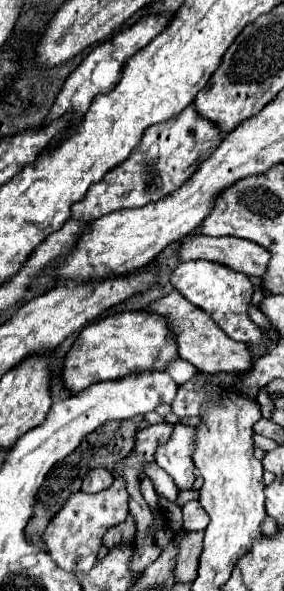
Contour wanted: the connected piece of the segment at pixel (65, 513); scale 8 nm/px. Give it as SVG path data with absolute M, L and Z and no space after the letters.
M115 474L115 482L107 490L101 490L99 494L87 494L87 492L71 494L71 498L53 516L53 520L49 522L49 526L41 536L45 542L45 550L47 554L51 554L53 562L67 572L91 570L95 566L103 534L109 528L125 522L129 514L127 500L129 500L129 494L125 490L125 478L121 474Z

